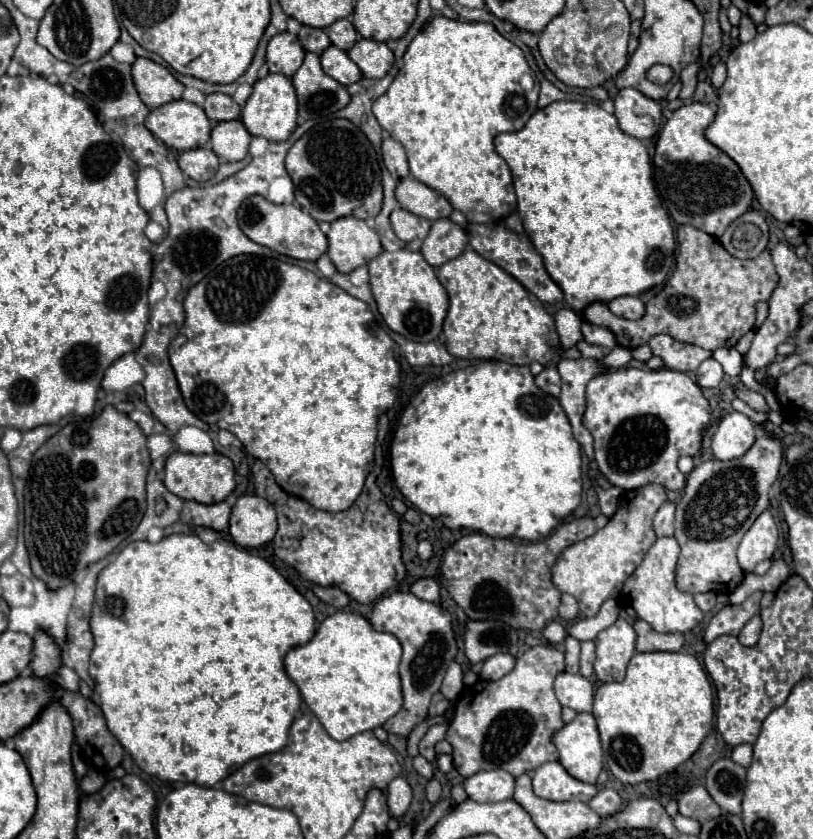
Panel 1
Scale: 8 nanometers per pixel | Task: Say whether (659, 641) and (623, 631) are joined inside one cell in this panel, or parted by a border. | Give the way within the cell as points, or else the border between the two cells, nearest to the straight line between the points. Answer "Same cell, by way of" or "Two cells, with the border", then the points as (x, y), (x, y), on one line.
Two cells, with the border (632, 621), (634, 631), (637, 635), (637, 639), (635, 642), (635, 652)

